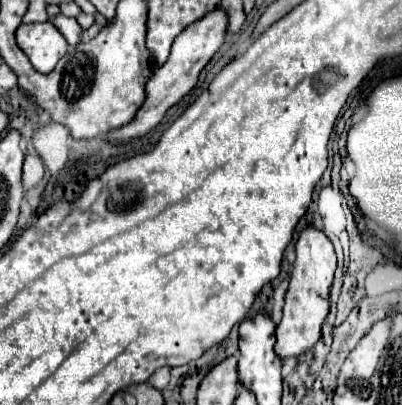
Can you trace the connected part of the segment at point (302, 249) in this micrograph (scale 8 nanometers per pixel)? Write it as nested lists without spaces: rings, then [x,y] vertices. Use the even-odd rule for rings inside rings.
[[[307,228],[301,232],[295,250],[297,250],[297,260],[295,260],[289,290],[285,296],[283,318],[275,330],[275,334],[277,334],[275,352],[283,358],[283,362],[287,358],[293,358],[293,360],[301,358],[301,354],[305,354],[319,342],[321,326],[323,326],[323,322],[329,314],[329,306],[331,306],[329,292],[331,292],[335,270],[337,270],[337,258],[335,258],[333,244],[329,242],[329,238],[323,232],[319,232],[315,228]]]

